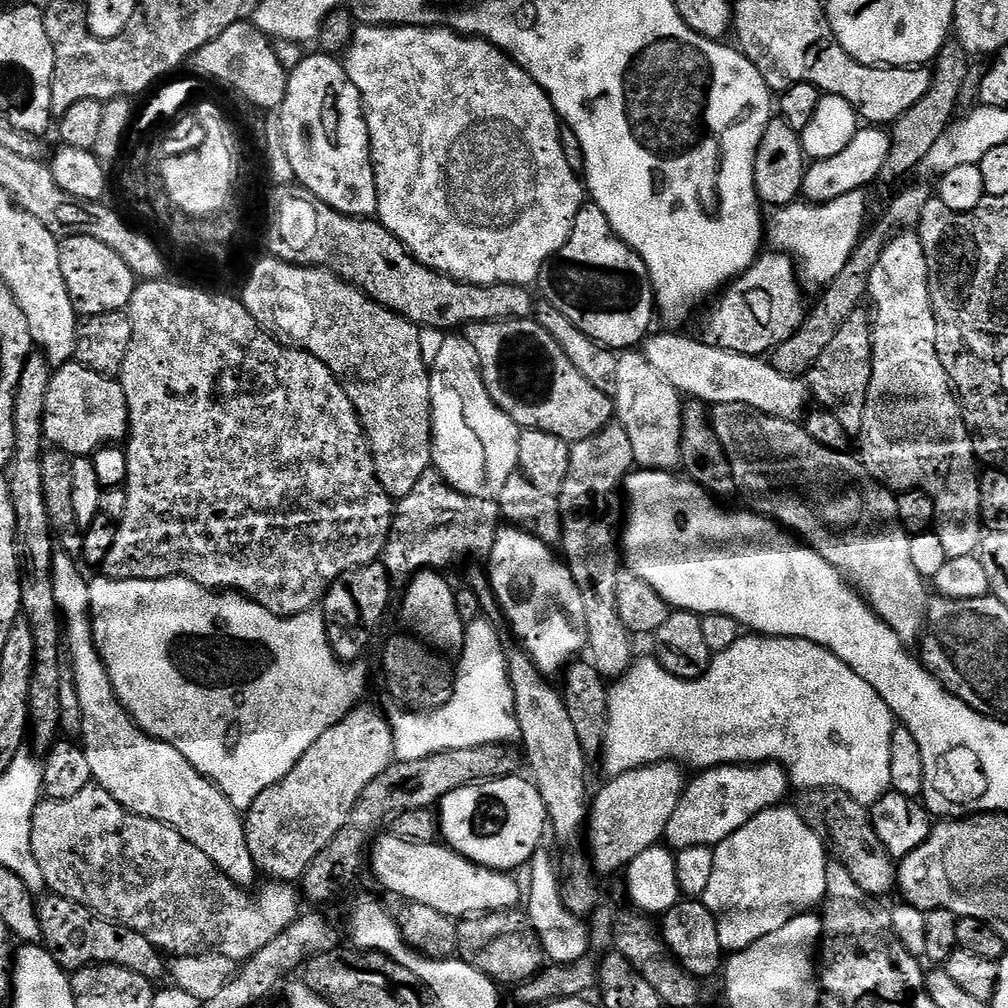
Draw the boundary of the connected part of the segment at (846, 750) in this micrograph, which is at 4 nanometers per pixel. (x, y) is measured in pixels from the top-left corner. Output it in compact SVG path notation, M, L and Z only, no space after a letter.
M744 634L730 650L715 653L708 663L708 670L697 680L683 680L670 674L655 658L649 660L637 659L623 676L619 677L608 690L608 729L604 739L602 761L609 777L621 776L635 768L645 768L648 764L661 764L663 760L673 761L692 770L707 770L723 768L725 764L766 764L775 762L788 773L788 779L797 789L810 788L838 788L842 792L849 792L859 804L870 806L892 787L890 782L890 742L894 717L892 711L882 702L882 698L870 686L870 682L862 682L846 662L842 662L832 652L826 651L809 640L795 640L789 636L765 636L763 634Z

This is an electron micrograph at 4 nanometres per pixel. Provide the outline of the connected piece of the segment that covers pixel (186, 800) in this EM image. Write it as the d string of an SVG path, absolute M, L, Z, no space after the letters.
M57 551L52 567L54 578L54 598L60 607L62 617L62 640L66 645L66 656L72 659L72 684L76 687L76 704L80 707L80 736L86 758L90 761L90 774L94 783L114 802L118 802L126 811L134 813L142 818L150 818L170 826L186 842L198 846L214 866L226 878L230 878L238 887L248 890L251 884L258 880L256 863L250 858L250 846L246 846L246 830L244 829L244 816L241 809L236 808L218 790L218 786L206 779L174 746L166 742L156 740L147 732L142 731L132 715L124 709L122 702L117 698L114 686L110 682L110 674L100 657L100 651L96 649L94 634L92 633L92 607L90 606L90 590L86 576L80 573L81 565L77 563L67 552Z

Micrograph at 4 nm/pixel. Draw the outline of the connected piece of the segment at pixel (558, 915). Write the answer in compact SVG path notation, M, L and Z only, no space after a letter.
M538 850L532 855L528 872L528 888L526 884L526 911L528 921L540 939L540 945L545 957L552 964L573 964L589 955L588 947L592 944L592 936L588 933L587 919L570 914L564 905L562 891L562 876L558 864L552 861L552 856L545 850Z

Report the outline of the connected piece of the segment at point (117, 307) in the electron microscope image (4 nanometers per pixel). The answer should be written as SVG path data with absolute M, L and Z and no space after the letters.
M65 236L60 240L60 265L77 317L87 318L127 309L138 277L130 270L130 266L126 266L126 262L122 262L122 257L116 251L106 246L106 242L85 236Z

